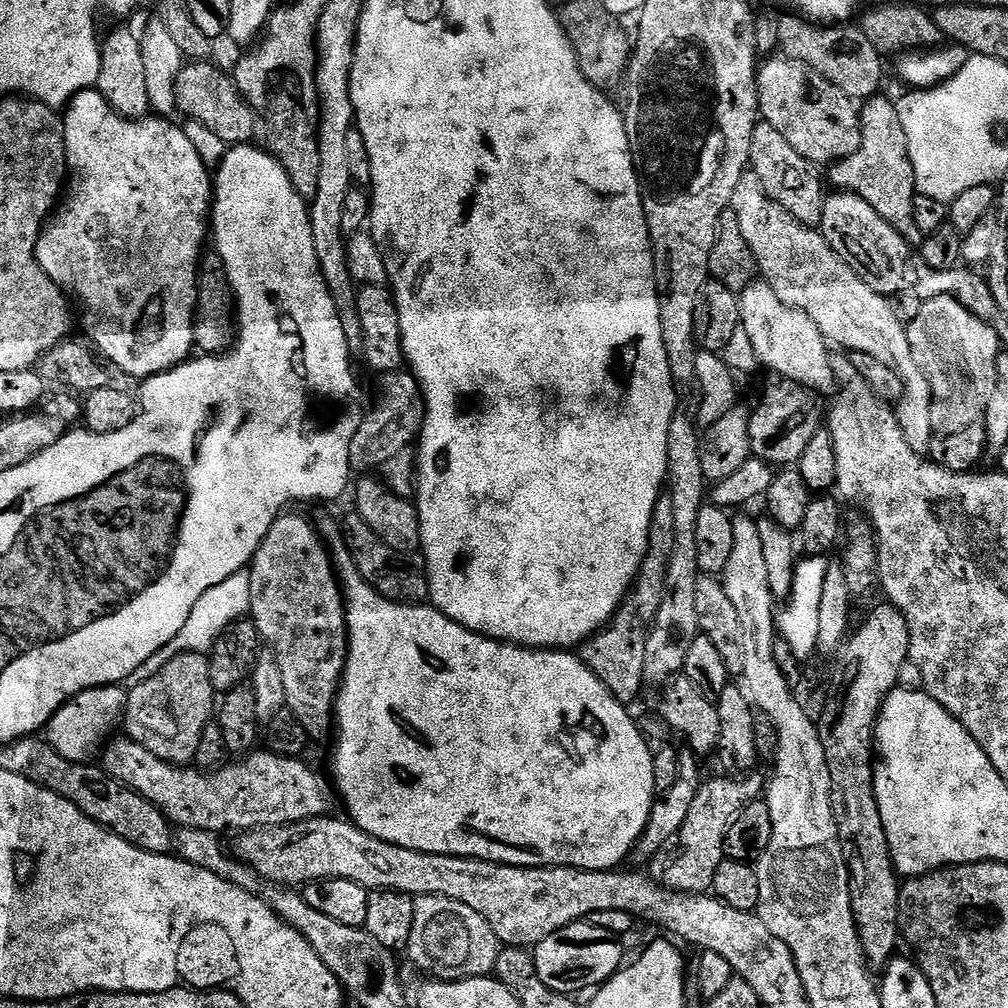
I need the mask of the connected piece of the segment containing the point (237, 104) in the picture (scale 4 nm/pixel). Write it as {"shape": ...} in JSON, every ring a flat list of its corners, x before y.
{"shape":[[188,62,184,69,178,74,176,79,176,107,181,113,185,112,185,117,202,122,204,126,210,126,218,138,222,138,225,146,235,146,247,144,255,141,256,120,258,124,258,113,246,102,246,98,238,90,238,86,233,82,231,75,220,68,215,68,212,62]]}

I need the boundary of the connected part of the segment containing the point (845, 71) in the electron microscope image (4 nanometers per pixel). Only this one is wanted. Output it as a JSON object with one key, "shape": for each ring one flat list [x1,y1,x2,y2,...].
{"shape":[[799,14,781,15,778,26,779,51,792,60,800,60,808,68,814,69,826,82,838,86,842,94,863,102,881,91,880,83,884,80,884,64,880,52,874,50,870,38,859,26,851,23,825,26,813,22]]}

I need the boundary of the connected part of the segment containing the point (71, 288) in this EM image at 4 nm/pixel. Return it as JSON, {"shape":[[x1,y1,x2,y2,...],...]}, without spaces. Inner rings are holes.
{"shape":[[98,90,79,92,73,100,68,101,62,112,64,121,64,137,66,138,66,158,68,159,68,175,66,191,55,209,54,215,40,229,40,237,36,243,36,261,42,270,60,287,73,301,80,303,84,311,84,328,87,339,95,345,97,353,103,359,117,363,139,378,156,376,160,372,168,372,171,368,184,363,194,352,193,312,196,311,198,298,197,275,201,271,201,257,205,251,204,239,210,236,210,217,212,214,212,194,214,180,210,175,209,165,202,162,194,142,190,142,187,131,180,128,168,118,149,114,143,118,133,118,118,114,106,102,106,98]]}

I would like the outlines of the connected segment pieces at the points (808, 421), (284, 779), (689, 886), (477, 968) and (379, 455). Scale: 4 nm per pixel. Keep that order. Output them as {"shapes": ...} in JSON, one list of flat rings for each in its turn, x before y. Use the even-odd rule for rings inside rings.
{"shapes":[[[799,386,768,388,760,396,760,401,751,409,750,442,751,455,773,466,799,465,806,446,814,439,814,434,822,430,822,408,815,404,813,393]],[[120,734,107,741,102,752,102,757,104,756,102,767,106,774,110,774,115,780,122,782,127,788,134,789,138,794,142,794,142,798,161,808,173,825,180,828,197,828,224,834,227,828,236,828,235,830,273,828,279,824,313,820,319,816,329,815,333,811,334,792,325,777,324,781,310,765,303,764,303,759,295,756,281,756,273,750,260,751,253,750,243,758,233,759,236,760,234,762,233,760,225,762,220,767,203,772,196,766,168,764,162,758,150,754,146,746,128,739,127,735]],[[740,774,735,778,723,775,717,780,705,779,701,783,694,803,690,805,690,814,686,814,686,822,682,822,682,830,678,830,678,834,674,834,674,838,670,838,670,842,652,856,650,875,664,887,673,888,676,892,707,893,714,882,714,874,718,874,718,866,726,859,724,843,732,819,747,804,761,799,765,791,765,777,757,774]],[[418,896,415,902,414,930,410,930,406,955,428,972,424,974,438,980,465,980,495,973,502,945,478,910,445,896]],[[411,371,385,372,379,380,376,401,365,411,358,434,354,434,354,442,350,442,350,462,360,474,378,470,382,462,398,454,398,450,415,445,424,426,424,394]]]}

